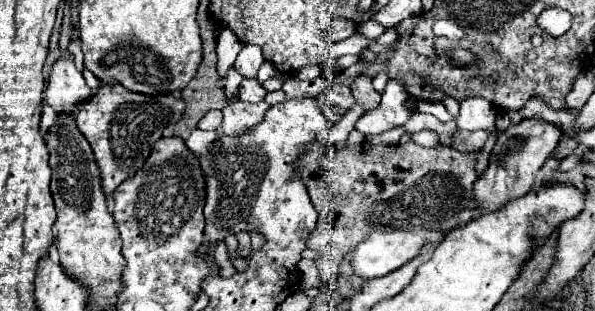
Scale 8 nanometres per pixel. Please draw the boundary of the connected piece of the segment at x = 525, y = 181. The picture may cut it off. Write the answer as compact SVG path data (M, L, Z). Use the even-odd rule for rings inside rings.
M539 118L523 120L517 126L509 126L507 132L499 134L497 144L489 158L489 168L485 174L475 182L475 200L481 208L481 214L499 210L505 202L527 194L533 188L533 178L539 168L545 164L549 154L557 148L563 130L551 122L543 122Z

